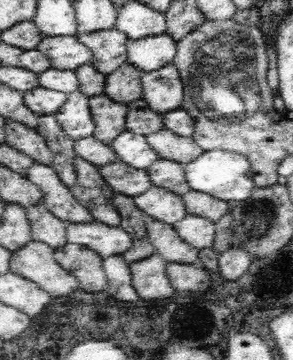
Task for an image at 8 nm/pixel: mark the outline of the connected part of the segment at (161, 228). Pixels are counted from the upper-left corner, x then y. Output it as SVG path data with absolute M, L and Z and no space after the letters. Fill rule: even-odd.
M147 214L144 216L147 236L155 251L164 257L167 263L199 264L200 252L185 243L174 230L173 225L156 220Z

